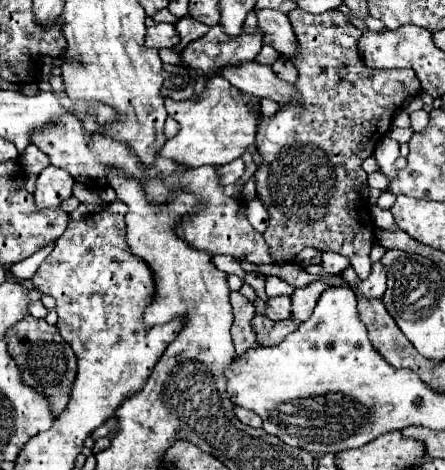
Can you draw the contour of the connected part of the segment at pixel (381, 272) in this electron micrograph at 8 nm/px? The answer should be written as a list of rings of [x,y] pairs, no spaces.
[[[375,262],[369,278],[359,284],[357,292],[363,294],[365,298],[381,298],[385,294],[385,282],[387,282],[385,266],[381,262]]]

